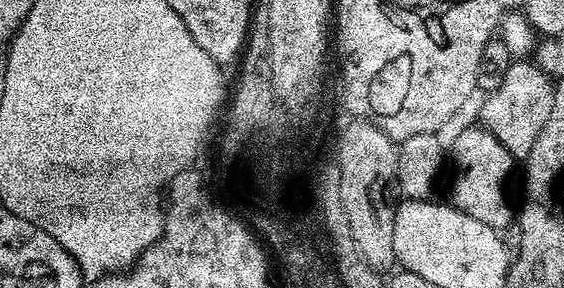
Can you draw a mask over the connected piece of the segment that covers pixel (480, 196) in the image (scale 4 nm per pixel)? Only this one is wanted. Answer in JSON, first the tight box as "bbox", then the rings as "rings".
{"bbox":[449,125,513,232],"rings":[[[482,125],[467,126],[455,138],[455,143],[450,143],[449,158],[455,161],[455,179],[451,182],[451,198],[450,201],[461,212],[465,212],[465,216],[473,216],[473,220],[481,220],[481,224],[485,224],[489,228],[503,232],[506,231],[507,225],[513,222],[513,206],[507,203],[507,177],[511,174],[511,165],[513,159],[505,147],[501,144],[501,140],[497,140],[497,136],[490,134],[488,130],[483,129]]]}

